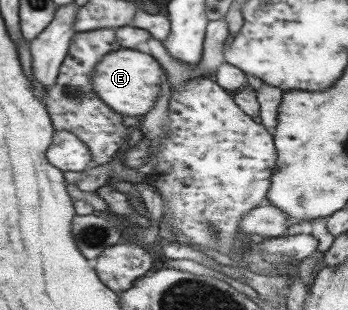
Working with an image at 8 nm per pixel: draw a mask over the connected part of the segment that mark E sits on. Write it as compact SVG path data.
M120 48L106 54L93 73L93 88L113 111L138 118L149 114L161 96L161 84L165 82L165 69L147 51Z

